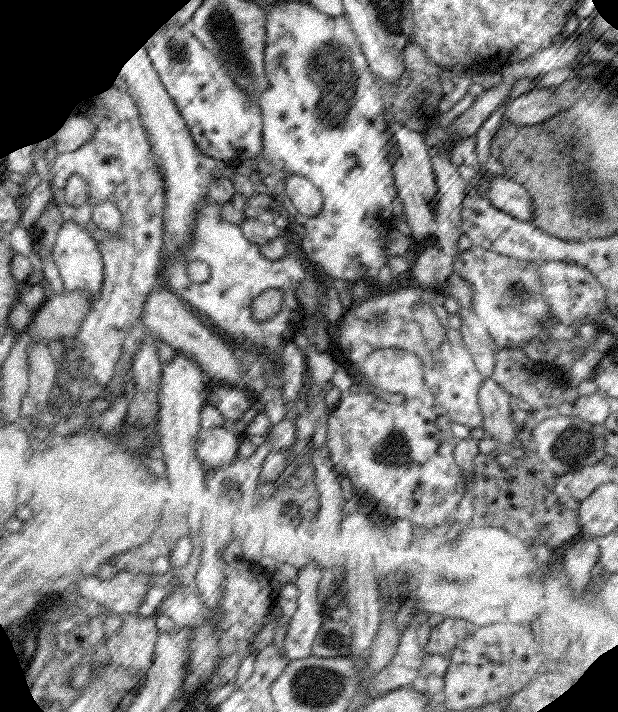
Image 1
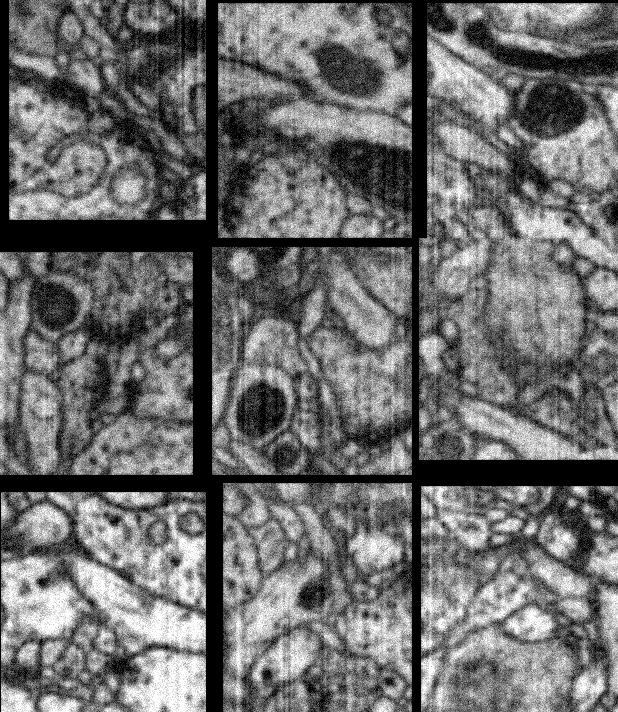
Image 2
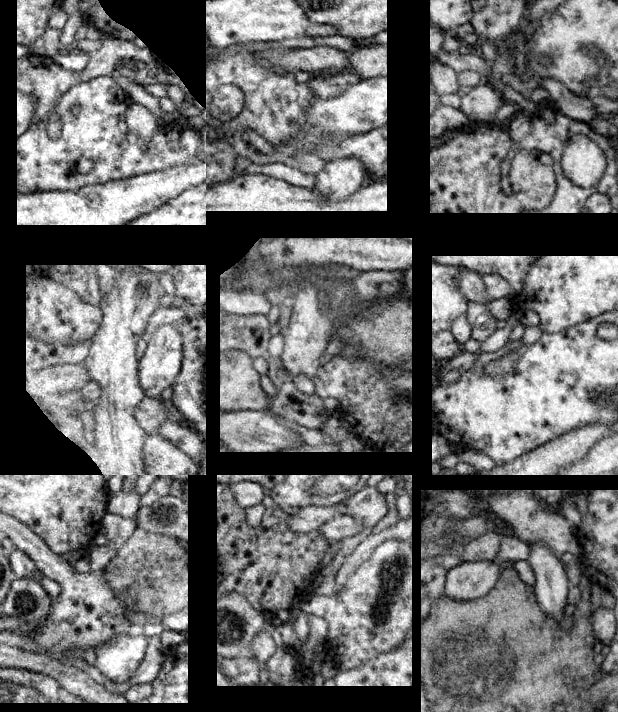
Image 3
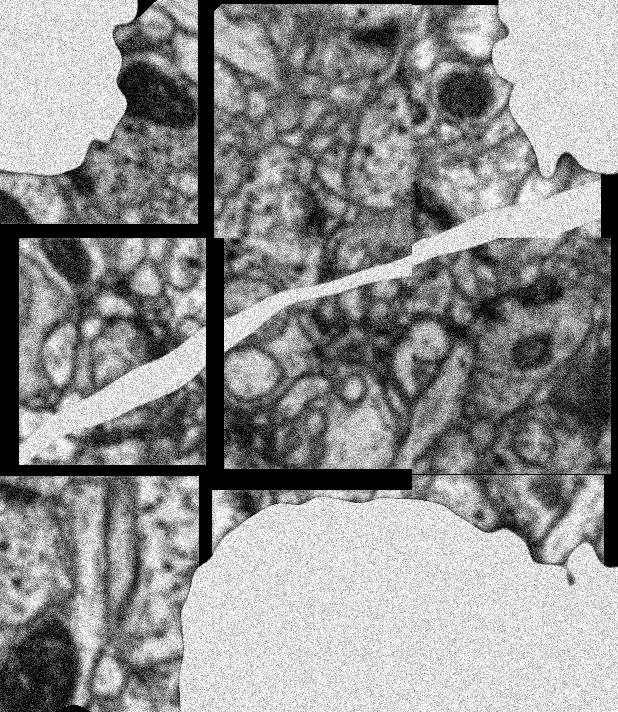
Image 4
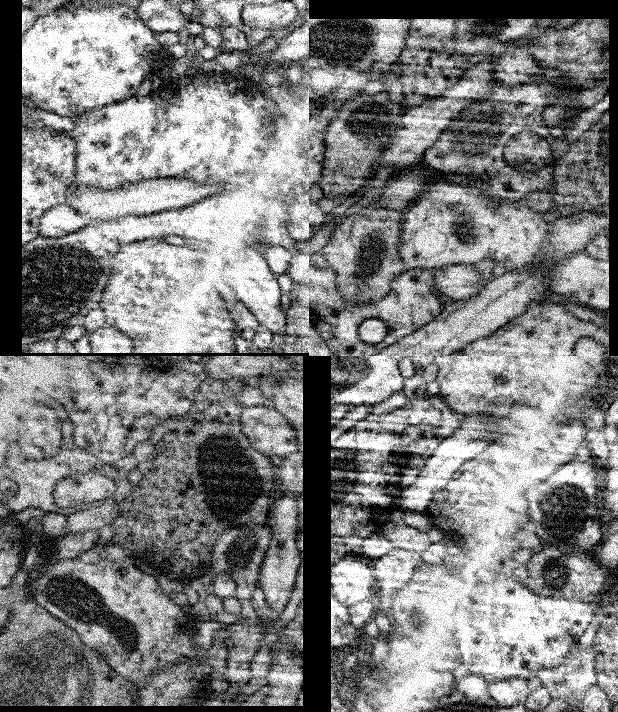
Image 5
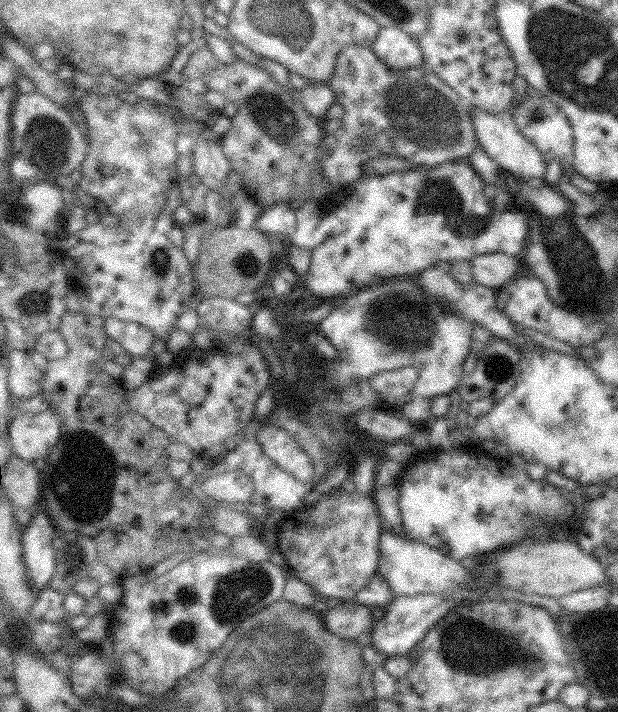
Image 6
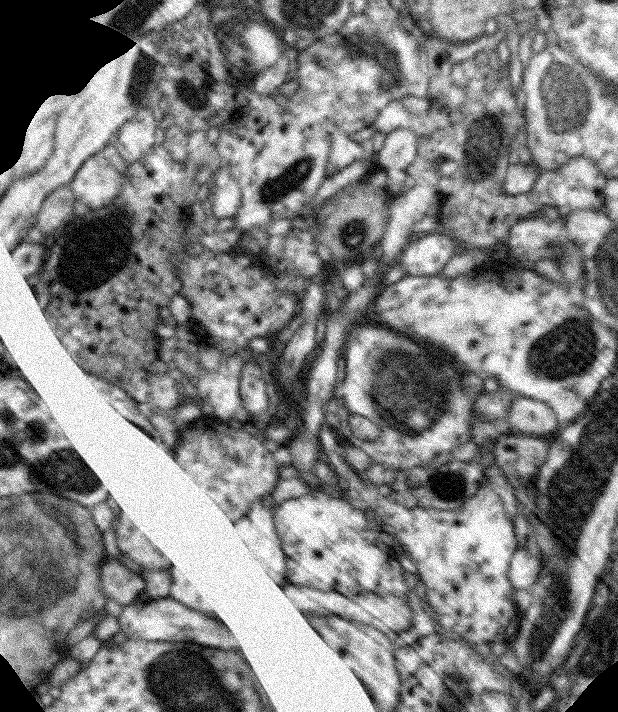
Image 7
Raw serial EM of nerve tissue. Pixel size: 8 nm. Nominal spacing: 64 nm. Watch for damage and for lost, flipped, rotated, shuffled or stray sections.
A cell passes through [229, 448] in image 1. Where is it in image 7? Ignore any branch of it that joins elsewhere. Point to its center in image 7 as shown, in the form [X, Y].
[429, 256]

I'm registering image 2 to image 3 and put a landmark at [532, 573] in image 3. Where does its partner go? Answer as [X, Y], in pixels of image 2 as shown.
[588, 656]

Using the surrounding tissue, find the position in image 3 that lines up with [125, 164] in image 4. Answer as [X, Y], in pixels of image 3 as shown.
[275, 550]

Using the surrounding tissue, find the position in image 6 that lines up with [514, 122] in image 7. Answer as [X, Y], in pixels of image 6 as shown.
[269, 72]

